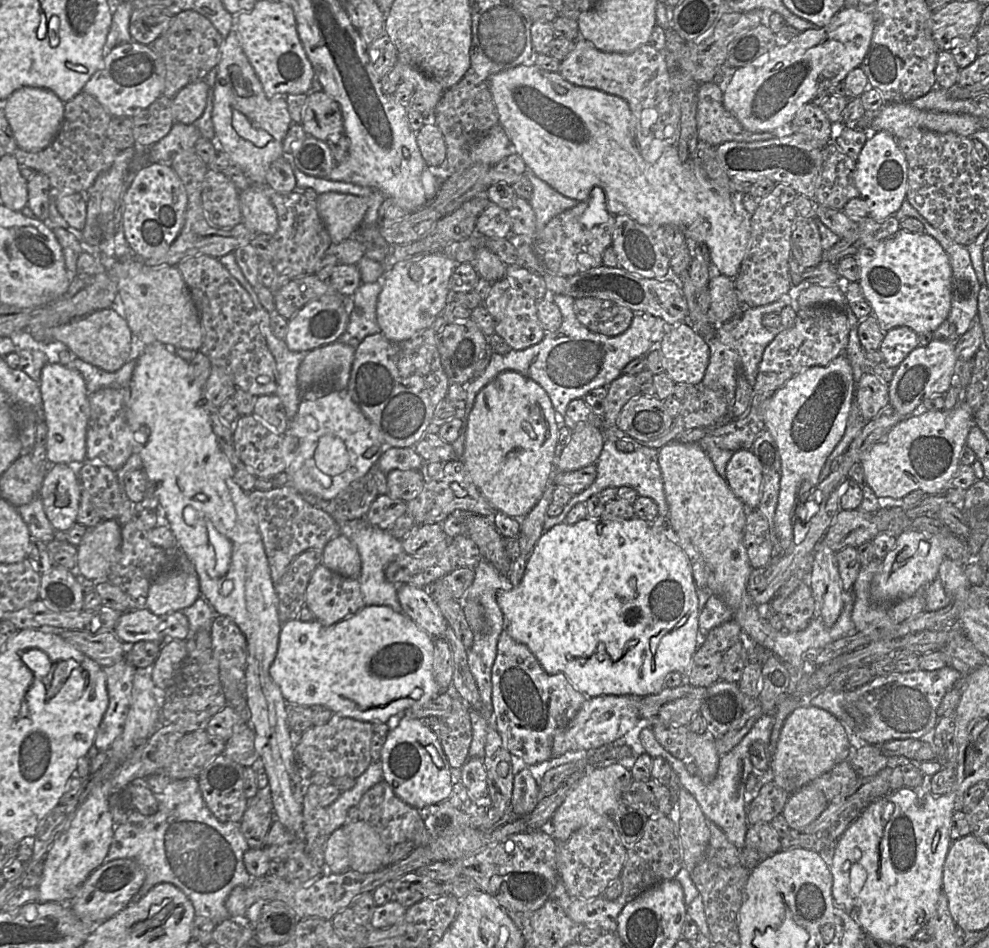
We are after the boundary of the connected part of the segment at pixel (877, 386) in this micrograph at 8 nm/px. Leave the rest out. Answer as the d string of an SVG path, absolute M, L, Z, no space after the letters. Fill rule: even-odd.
M864 373L856 383L855 402L866 422L889 405L888 384L870 373Z

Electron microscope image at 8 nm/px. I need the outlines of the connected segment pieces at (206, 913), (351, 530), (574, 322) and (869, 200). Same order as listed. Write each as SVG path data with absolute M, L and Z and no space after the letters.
M152 774L145 779L158 803L155 814L145 816L136 809L130 811L125 823L116 825L113 839L104 863L115 859L133 859L145 872L145 880L128 905L140 901L148 891L159 883L170 883L179 888L192 903L195 914L211 919L218 924L228 918L225 901L238 886L246 886L251 881L243 862L244 853L249 849L240 823L221 822L207 807L199 787L198 778L174 780L162 774Z
M366 518L346 521L339 525L341 533L356 545L361 557L359 581L365 605L389 606L396 612L403 612L397 596L399 586L391 583L385 575L387 566L405 553L402 540L393 537L387 530L372 525Z
M553 294L552 300L559 307L562 314L562 323L556 331L546 332L543 339L538 344L526 349L512 349L509 353L504 355L493 353L484 371L466 385L467 399L463 417L461 419L462 426L458 438L451 444L455 455L454 459L462 458L468 417L477 394L499 373L506 370L512 370L537 382L547 392L556 413L563 416L570 401L576 398L583 398L593 389L608 387L612 381L617 379L622 374L623 368L629 362L642 356L643 354L648 354L650 349L656 349L667 330L669 330L670 326L659 317L655 317L647 313L634 313L630 326L623 333L617 336L605 336L590 331L578 321L574 312L575 299L563 294Z
M865 129L867 140L856 161L854 183L859 197L866 202L869 216L875 220L885 220L893 216L907 196L908 166L905 154L898 140L888 131Z

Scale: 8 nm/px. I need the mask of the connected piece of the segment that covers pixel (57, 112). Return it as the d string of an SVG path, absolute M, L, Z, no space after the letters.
M22 87L3 103L3 111L18 148L29 152L40 151L55 139L64 118L65 103L47 89Z

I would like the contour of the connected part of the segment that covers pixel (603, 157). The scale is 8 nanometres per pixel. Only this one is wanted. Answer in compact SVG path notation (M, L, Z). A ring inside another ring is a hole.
M533 62L524 63L523 65L492 75L489 79L489 87L499 115L499 123L505 129L512 148L515 150L515 153L523 159L527 168L529 168L528 170L533 172L536 177L547 183L560 194L579 202L588 200L593 188L599 187L604 192L606 207L611 214L626 214L634 221L646 226L675 225L684 233L687 239L691 239L697 243L704 243L708 247L711 263L715 265L722 275L731 279L737 275L749 249L751 236L750 217L744 217L736 211L727 189L709 182L699 167L694 166L692 163L682 161L677 145L664 147L661 156L655 162L645 160L636 142L633 115L628 103L623 98L595 88L571 84L565 80L560 73L543 70Z

